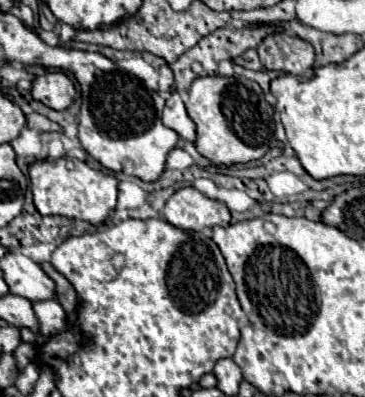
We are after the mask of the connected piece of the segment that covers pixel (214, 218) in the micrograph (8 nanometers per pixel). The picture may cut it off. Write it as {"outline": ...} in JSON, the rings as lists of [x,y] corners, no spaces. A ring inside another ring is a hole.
{"outline":[[[183,187],[171,195],[163,207],[163,217],[185,231],[201,231],[203,227],[227,227],[229,209],[213,199],[207,199],[195,187]]]}

